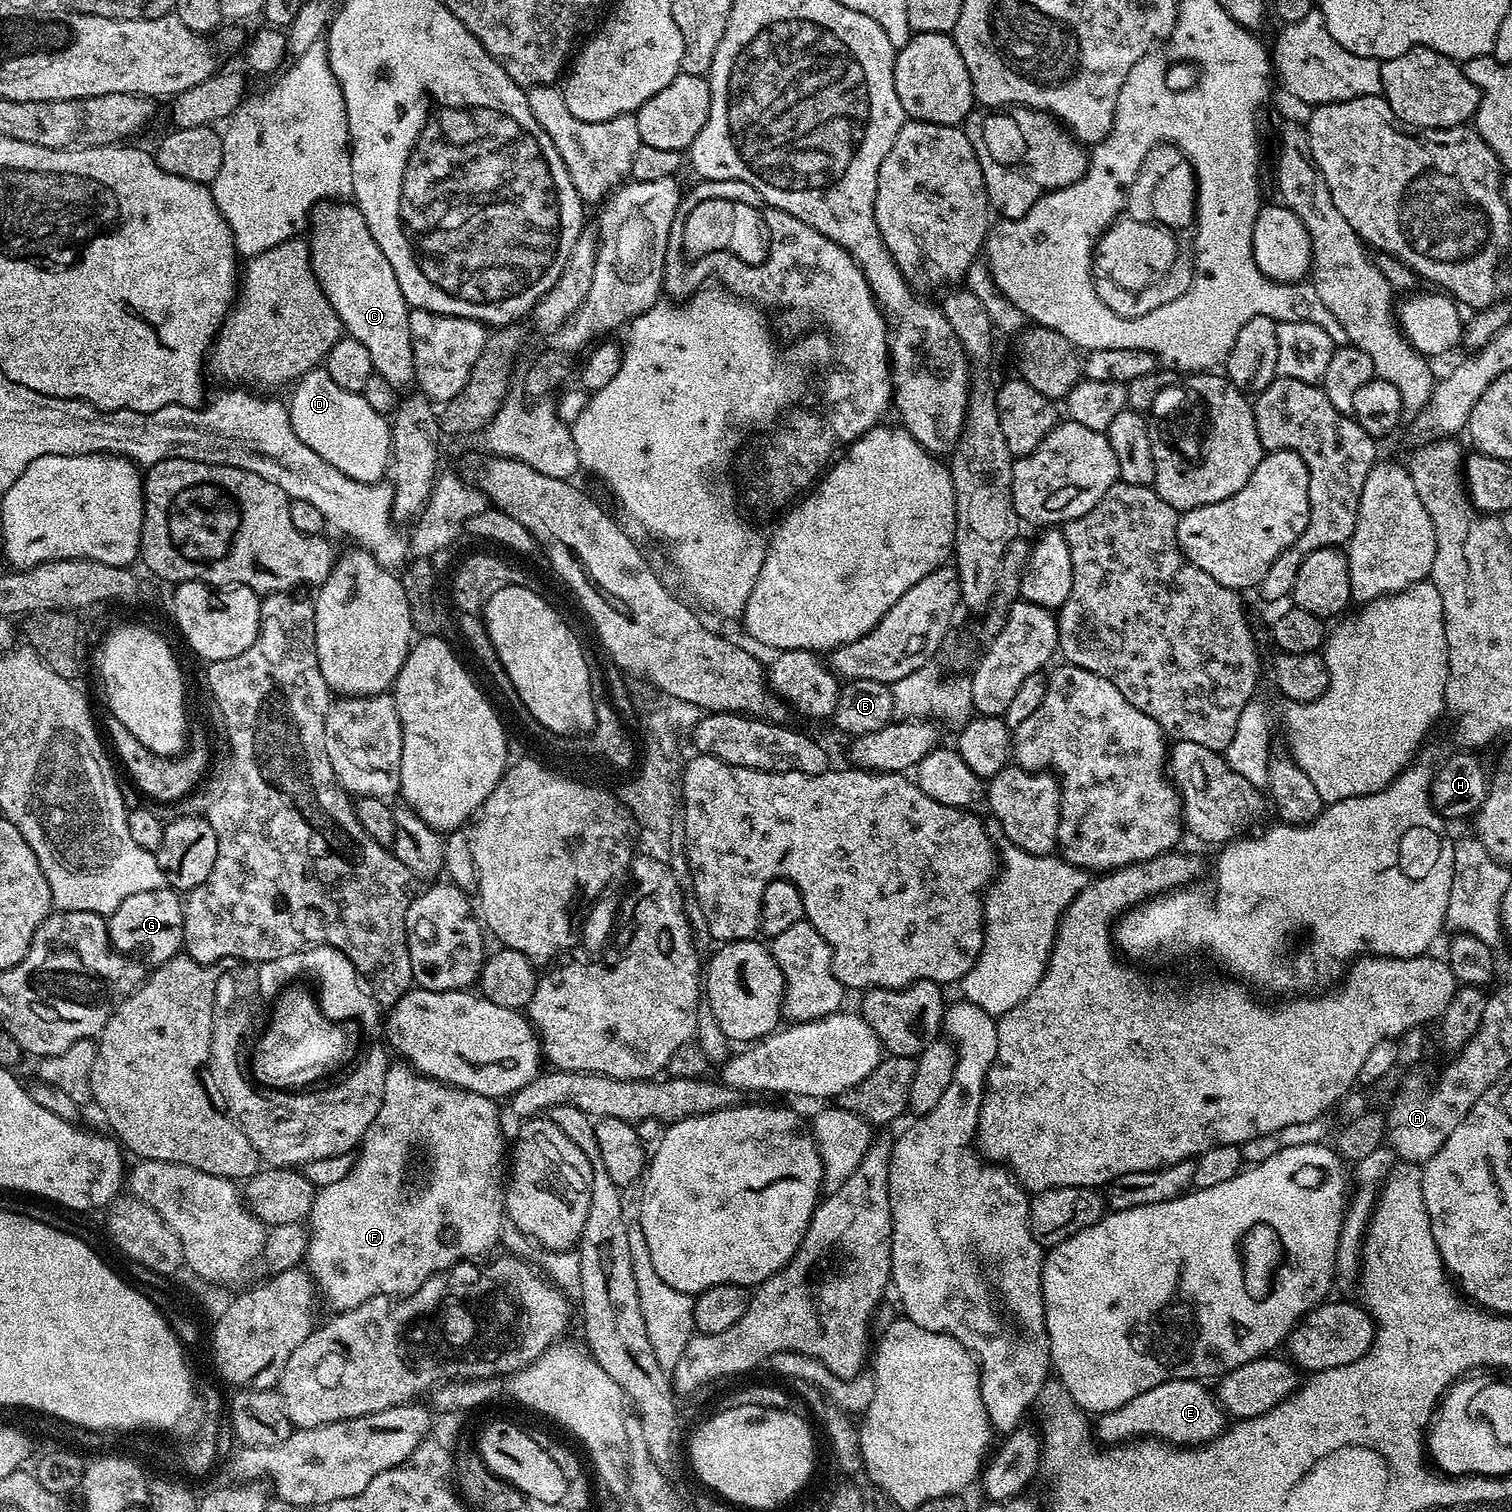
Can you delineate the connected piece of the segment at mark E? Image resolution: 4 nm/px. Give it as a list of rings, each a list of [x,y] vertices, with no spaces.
[[[1199,1380],[1162,1382],[1162,1386],[1154,1386],[1154,1390],[1146,1390],[1146,1394],[1138,1394],[1138,1398],[1130,1398],[1130,1402],[1126,1402],[1126,1406],[1118,1406],[1118,1410],[1099,1413],[1094,1420],[1095,1439],[1104,1446],[1115,1446],[1131,1442],[1137,1438],[1155,1438],[1164,1441],[1166,1444],[1175,1444],[1177,1446],[1203,1446],[1209,1444],[1214,1437],[1224,1431],[1226,1413],[1221,1408],[1215,1395],[1209,1389],[1207,1392],[1204,1388],[1207,1387]]]

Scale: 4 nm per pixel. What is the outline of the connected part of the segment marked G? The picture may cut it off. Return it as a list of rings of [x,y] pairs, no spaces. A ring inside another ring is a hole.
[[[165,886],[158,890],[142,890],[142,894],[130,894],[107,921],[108,940],[113,948],[117,952],[135,954],[149,965],[166,963],[184,947],[184,905],[181,893],[175,888]]]

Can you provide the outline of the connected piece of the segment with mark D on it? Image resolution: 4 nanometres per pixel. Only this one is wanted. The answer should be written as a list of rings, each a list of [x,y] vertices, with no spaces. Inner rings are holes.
[[[324,366],[311,368],[297,380],[293,390],[288,405],[291,428],[299,440],[355,481],[379,483],[391,463],[392,432],[387,417],[372,409],[363,393],[342,390]]]

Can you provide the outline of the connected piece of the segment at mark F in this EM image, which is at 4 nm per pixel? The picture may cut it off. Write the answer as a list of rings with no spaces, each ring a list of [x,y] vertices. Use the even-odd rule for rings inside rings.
[[[403,1062],[389,1063],[386,1070],[386,1090],[382,1094],[382,1106],[378,1106],[378,1114],[374,1114],[374,1122],[370,1122],[370,1126],[366,1130],[364,1139],[358,1145],[358,1151],[355,1153],[356,1161],[350,1170],[350,1174],[346,1174],[346,1178],[342,1178],[338,1182],[332,1183],[330,1186],[319,1189],[314,1198],[314,1206],[310,1210],[306,1221],[308,1229],[308,1249],[303,1258],[303,1263],[306,1265],[306,1271],[312,1278],[312,1283],[316,1286],[316,1291],[326,1303],[332,1307],[333,1313],[339,1314],[348,1312],[351,1308],[362,1306],[362,1302],[366,1302],[375,1296],[387,1296],[389,1298],[403,1298],[411,1294],[414,1290],[418,1290],[418,1286],[428,1284],[431,1281],[431,1276],[436,1276],[439,1272],[444,1272],[447,1268],[455,1266],[459,1260],[472,1260],[475,1256],[484,1256],[491,1250],[495,1244],[500,1240],[500,1227],[504,1225],[506,1219],[506,1209],[504,1206],[504,1193],[506,1191],[506,1144],[504,1148],[504,1136],[500,1133],[500,1112],[496,1109],[497,1101],[490,1096],[483,1096],[482,1094],[474,1094],[470,1090],[462,1090],[461,1088],[452,1088],[448,1084],[443,1084],[437,1080],[432,1080],[429,1076],[422,1076],[414,1068],[408,1067]]]

